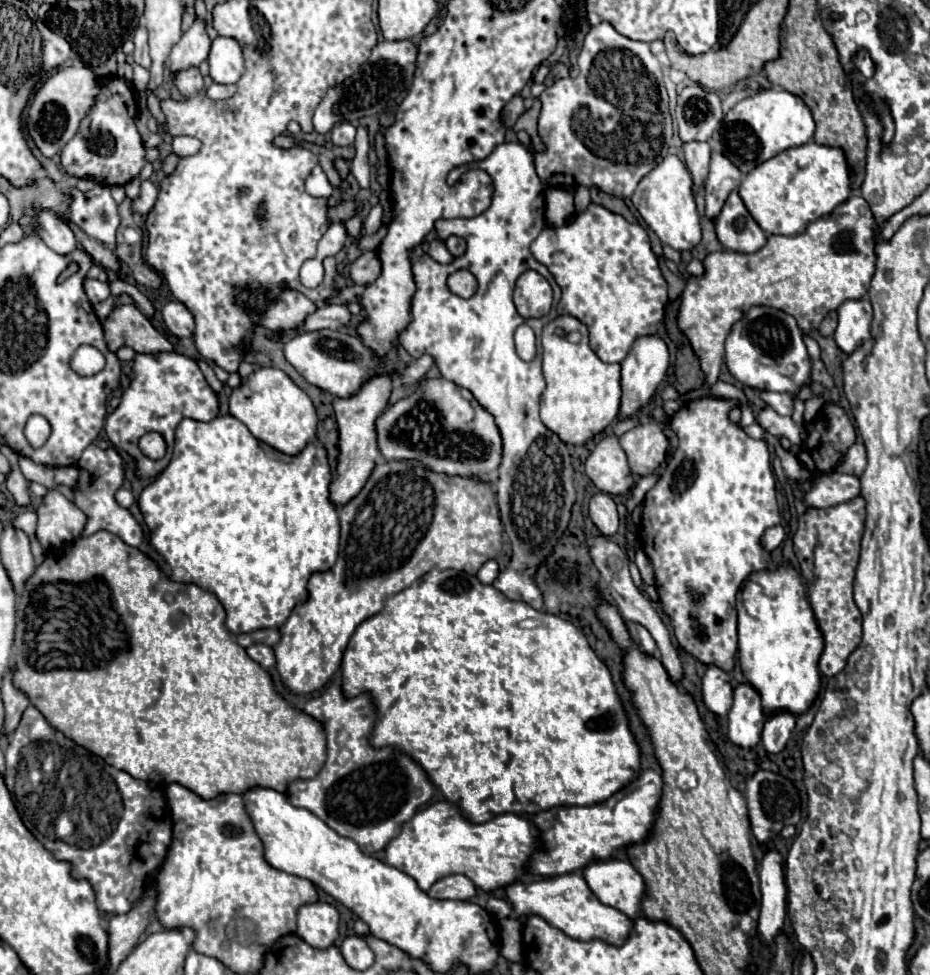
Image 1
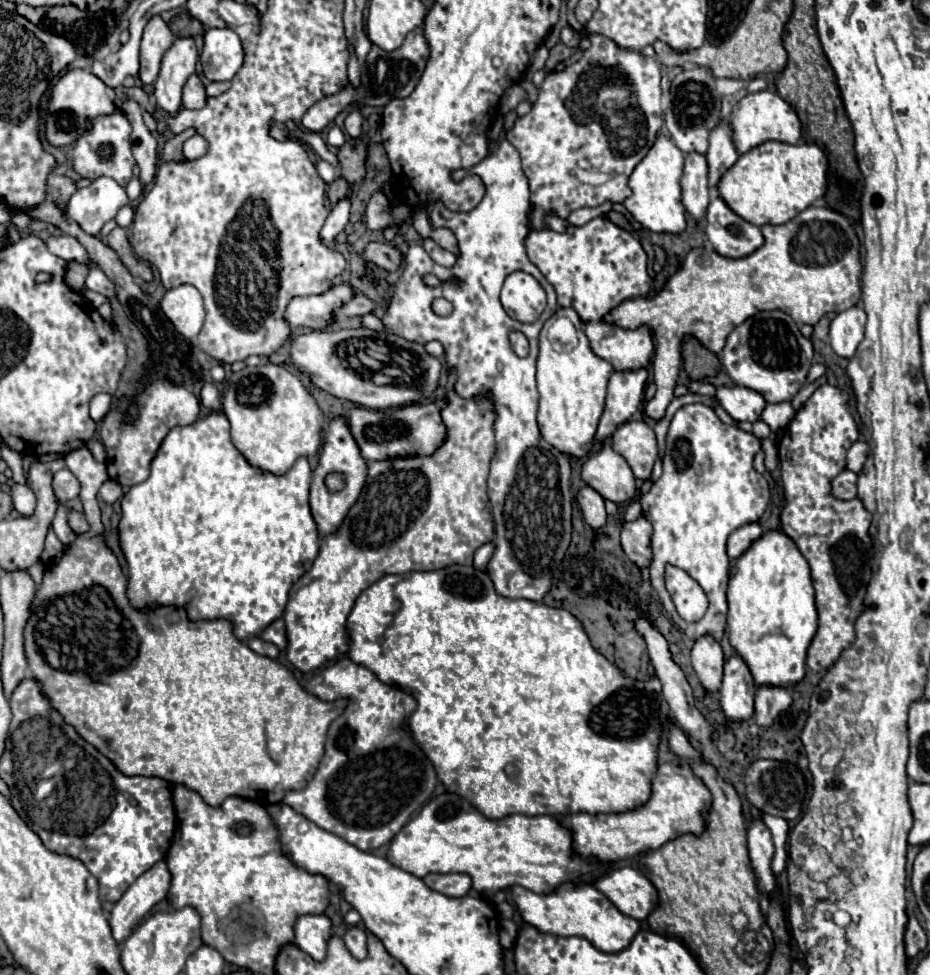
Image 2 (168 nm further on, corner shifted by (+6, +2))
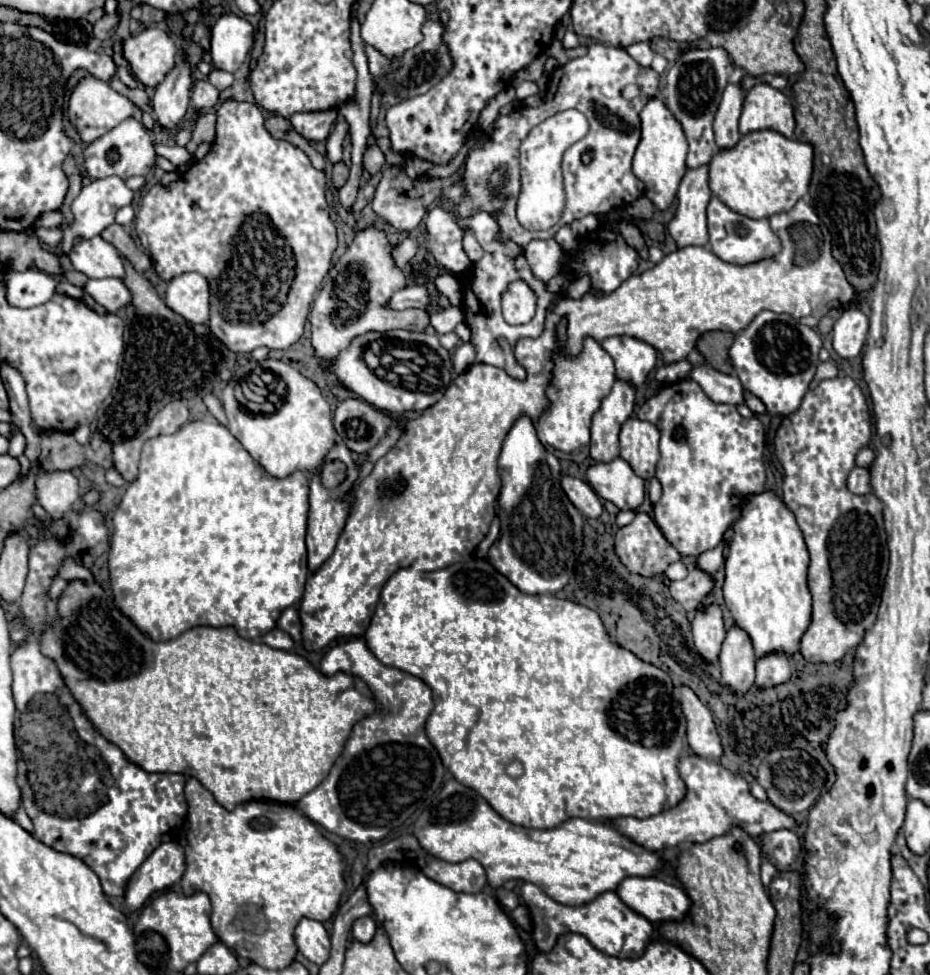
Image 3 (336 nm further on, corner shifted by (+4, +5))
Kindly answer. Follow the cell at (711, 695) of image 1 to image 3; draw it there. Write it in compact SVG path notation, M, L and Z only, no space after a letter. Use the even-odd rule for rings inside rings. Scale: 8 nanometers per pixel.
M716 603L696 611L696 617L692 621L692 635L694 635L694 645L700 657L710 663L718 661L726 631L722 621L722 611Z

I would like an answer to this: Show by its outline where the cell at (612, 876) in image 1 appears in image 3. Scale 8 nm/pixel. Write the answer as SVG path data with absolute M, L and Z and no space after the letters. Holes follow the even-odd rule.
M626 877L618 889L616 889L618 897L622 897L622 901L626 901L626 905L630 905L630 909L634 909L638 915L646 917L650 923L662 923L662 921L680 921L684 919L684 915L690 911L690 899L688 895L674 885L668 885L664 881L660 881L658 877Z

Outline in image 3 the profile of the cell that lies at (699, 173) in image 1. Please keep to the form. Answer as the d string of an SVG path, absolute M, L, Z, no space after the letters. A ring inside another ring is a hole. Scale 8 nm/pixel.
M708 165L698 169L688 169L678 187L678 211L668 225L670 235L678 247L706 245L706 205L712 197L708 185Z

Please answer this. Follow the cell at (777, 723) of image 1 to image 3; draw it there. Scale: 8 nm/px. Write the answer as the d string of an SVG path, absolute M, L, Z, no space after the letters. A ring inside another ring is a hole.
M778 653L766 655L758 659L756 663L756 687L758 689L782 685L790 679L790 675L792 675L790 661L784 655L778 655Z

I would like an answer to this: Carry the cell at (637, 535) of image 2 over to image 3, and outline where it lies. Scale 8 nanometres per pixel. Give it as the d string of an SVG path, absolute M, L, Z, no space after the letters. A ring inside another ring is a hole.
M636 513L636 519L616 531L616 555L632 573L652 577L666 571L672 561L678 561L678 551L664 539L656 523L646 513Z

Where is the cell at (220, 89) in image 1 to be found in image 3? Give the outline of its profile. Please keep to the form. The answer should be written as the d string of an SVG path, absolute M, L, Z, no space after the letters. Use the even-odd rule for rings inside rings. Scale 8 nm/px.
M212 71L212 73L208 75L208 81L210 81L218 91L224 91L226 87L232 85L234 75L228 73L228 71Z

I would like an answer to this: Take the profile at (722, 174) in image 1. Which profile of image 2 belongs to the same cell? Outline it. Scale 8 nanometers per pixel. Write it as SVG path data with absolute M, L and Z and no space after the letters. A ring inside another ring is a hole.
M722 120L712 132L710 132L710 148L706 152L708 168L710 168L710 188L714 188L720 180L720 176L738 160L738 150L732 140L732 128L726 120Z

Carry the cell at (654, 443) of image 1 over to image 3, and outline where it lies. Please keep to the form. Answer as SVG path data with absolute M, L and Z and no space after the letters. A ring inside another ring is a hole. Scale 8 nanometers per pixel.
M630 417L620 431L620 457L630 463L634 473L642 479L652 479L656 463L660 459L658 451L660 431L638 417Z

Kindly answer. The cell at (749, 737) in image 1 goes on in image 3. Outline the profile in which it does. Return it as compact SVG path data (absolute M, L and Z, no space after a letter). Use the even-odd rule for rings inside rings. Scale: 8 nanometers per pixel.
M734 627L726 633L720 651L720 669L722 669L722 685L726 685L732 693L748 693L754 685L754 647L750 637Z

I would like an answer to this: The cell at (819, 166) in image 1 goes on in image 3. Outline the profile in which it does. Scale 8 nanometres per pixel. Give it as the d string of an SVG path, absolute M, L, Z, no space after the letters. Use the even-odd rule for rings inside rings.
M770 129L754 131L744 135L736 147L718 151L708 167L710 167L710 189L722 203L726 203L732 211L746 215L750 219L764 219L772 217L774 213L790 211L806 195L806 189L810 185L810 173L814 167L814 147L810 143L786 139L782 133Z

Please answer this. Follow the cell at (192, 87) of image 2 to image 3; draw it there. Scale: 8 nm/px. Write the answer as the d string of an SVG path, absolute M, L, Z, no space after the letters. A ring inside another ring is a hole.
M198 79L194 81L190 101L196 109L214 109L218 103L218 89L214 89L206 79Z

